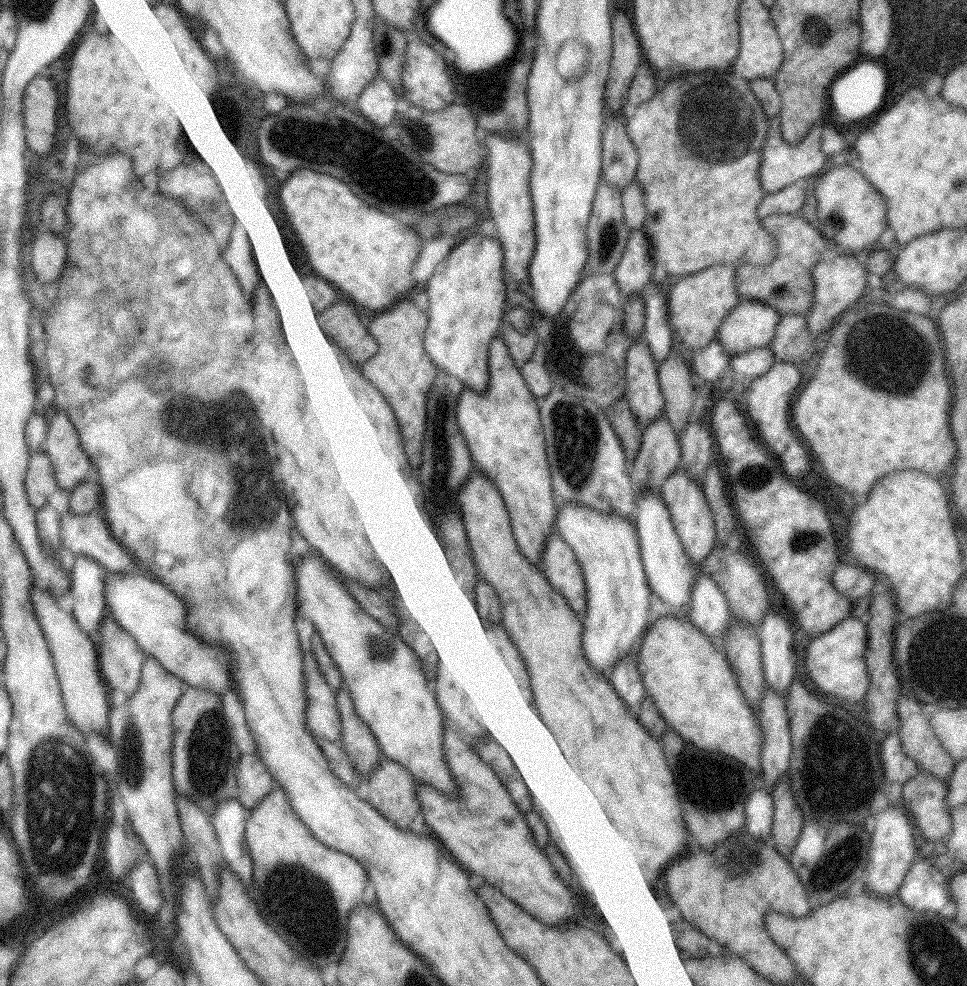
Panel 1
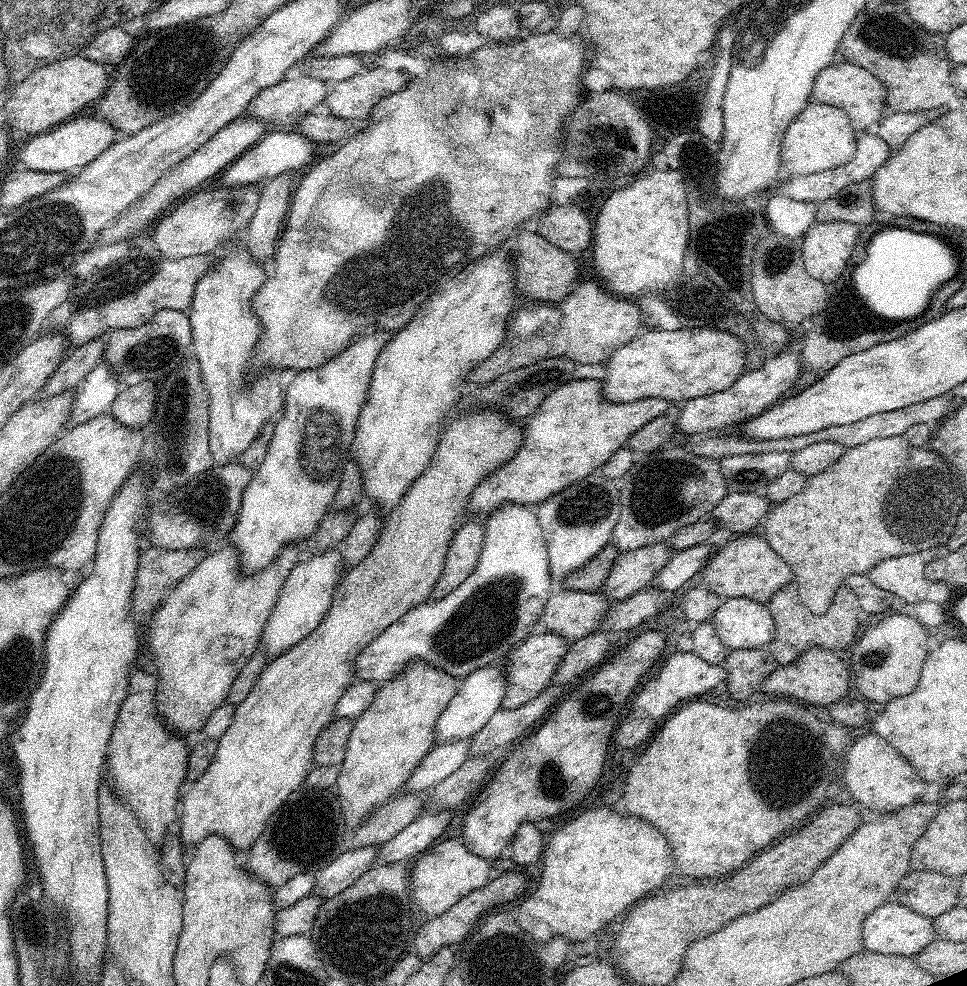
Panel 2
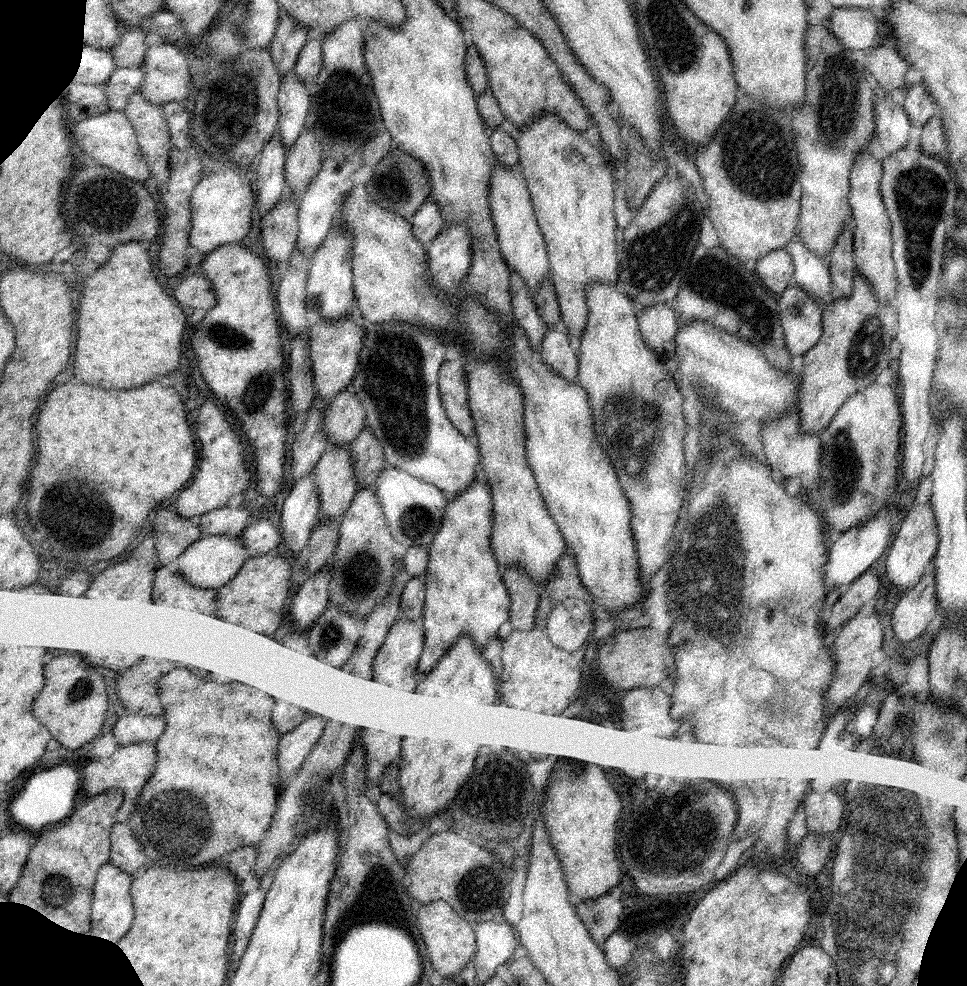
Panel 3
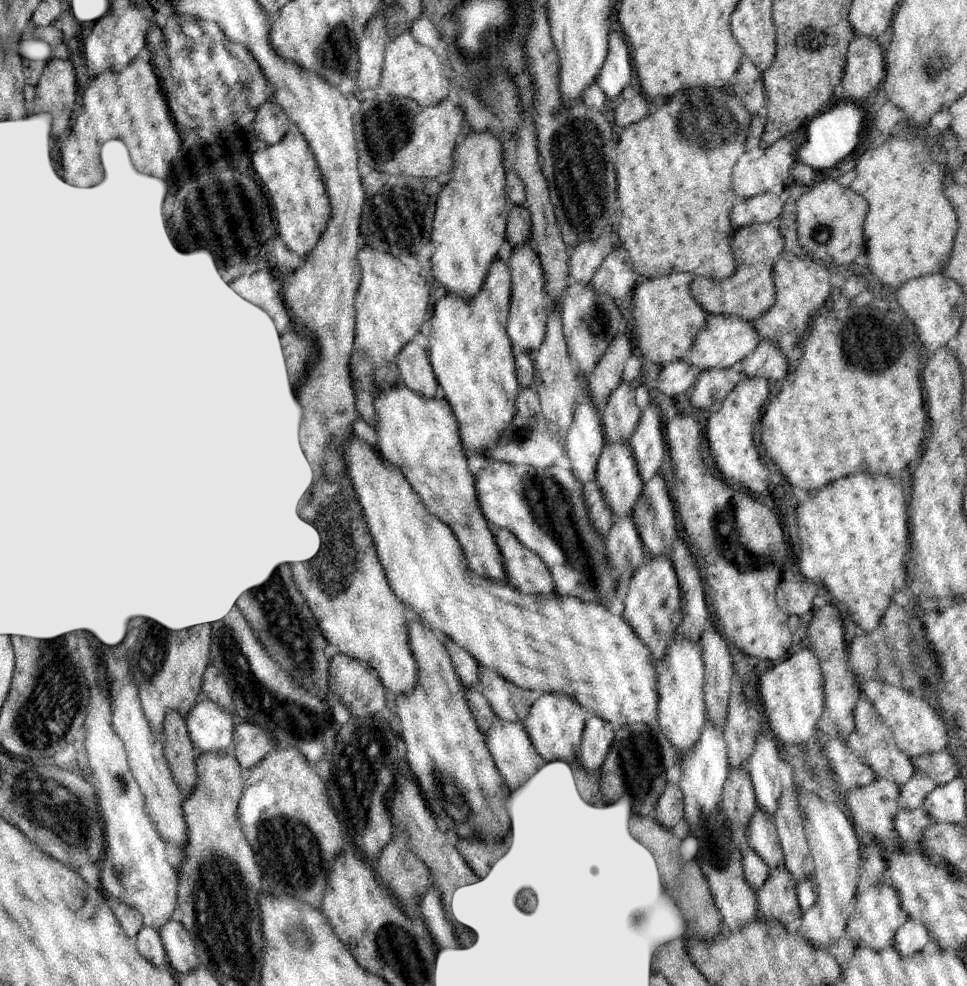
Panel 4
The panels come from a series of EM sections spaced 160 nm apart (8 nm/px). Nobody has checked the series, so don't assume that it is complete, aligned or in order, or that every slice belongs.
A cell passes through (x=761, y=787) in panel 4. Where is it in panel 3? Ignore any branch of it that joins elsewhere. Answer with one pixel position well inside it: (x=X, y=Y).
(x=270, y=181)

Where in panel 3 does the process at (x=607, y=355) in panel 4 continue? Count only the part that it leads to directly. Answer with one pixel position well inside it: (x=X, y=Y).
(x=309, y=600)

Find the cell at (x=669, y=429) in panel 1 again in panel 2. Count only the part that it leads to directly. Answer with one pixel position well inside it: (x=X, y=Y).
(x=576, y=616)

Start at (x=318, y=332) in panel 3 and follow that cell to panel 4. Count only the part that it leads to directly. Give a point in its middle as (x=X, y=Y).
(x=653, y=609)

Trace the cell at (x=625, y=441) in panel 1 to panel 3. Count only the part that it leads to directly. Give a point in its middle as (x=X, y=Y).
(x=368, y=455)

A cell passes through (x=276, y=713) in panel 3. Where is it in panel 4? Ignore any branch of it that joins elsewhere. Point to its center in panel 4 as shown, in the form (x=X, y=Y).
(x=615, y=279)

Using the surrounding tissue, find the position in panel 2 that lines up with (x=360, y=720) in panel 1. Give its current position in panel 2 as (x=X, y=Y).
(x=238, y=493)

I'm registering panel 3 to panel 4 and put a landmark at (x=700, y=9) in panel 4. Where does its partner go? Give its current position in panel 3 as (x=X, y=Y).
(x=155, y=941)

